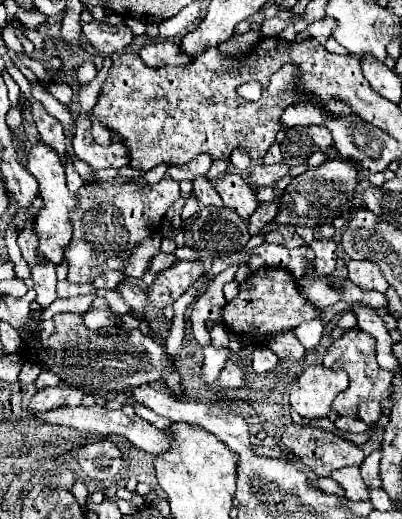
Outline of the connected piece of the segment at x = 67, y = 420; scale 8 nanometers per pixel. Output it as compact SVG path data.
M70 406L60 407L48 412L38 412L36 414L38 420L44 420L46 424L50 425L62 425L68 426L68 428L76 428L80 432L86 432L86 434L92 434L92 436L108 436L108 434L118 434L120 438L126 438L130 440L136 448L148 452L148 454L160 454L168 448L168 442L172 440L166 432L154 428L152 424L144 422L142 418L138 416L126 416L122 410L108 410L108 408L102 408L102 406L90 406L90 408L84 408L84 406L76 406L76 408L70 408Z

